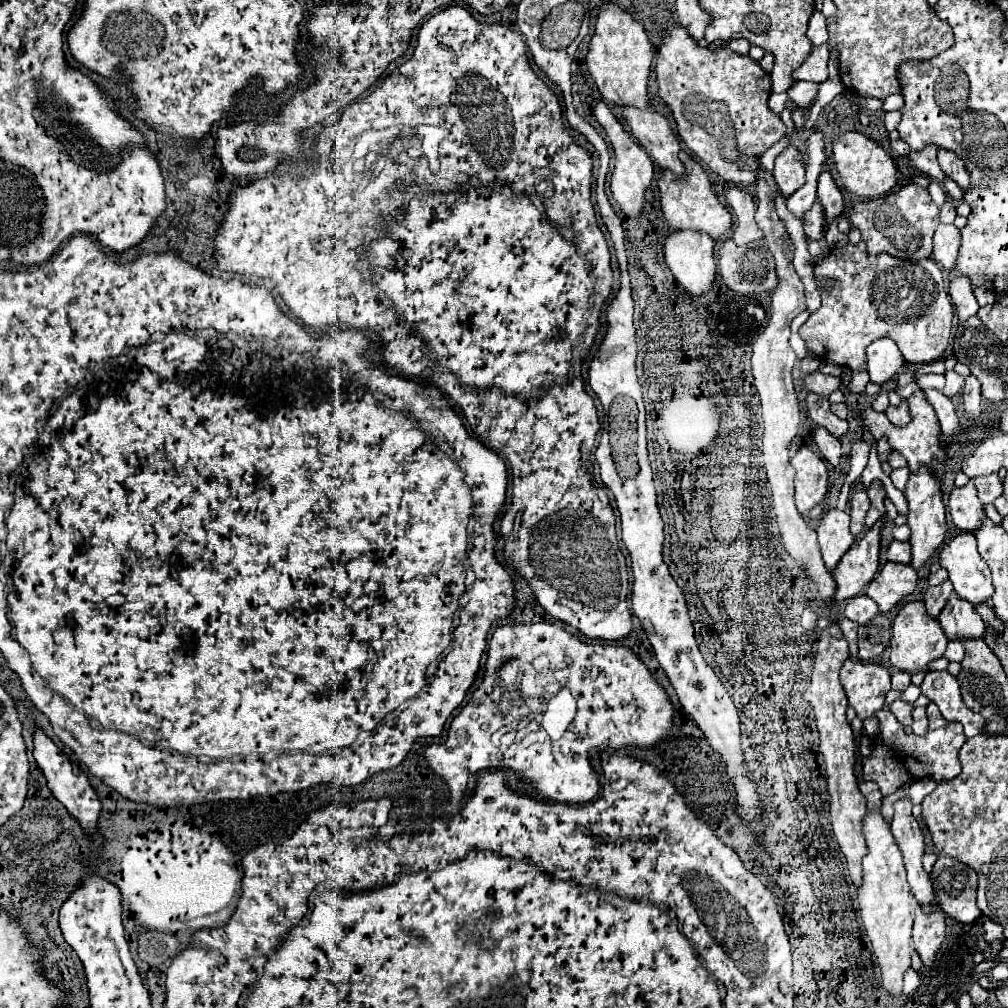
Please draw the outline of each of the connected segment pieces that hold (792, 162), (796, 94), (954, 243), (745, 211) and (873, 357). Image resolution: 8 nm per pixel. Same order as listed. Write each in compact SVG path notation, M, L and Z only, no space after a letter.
M792 144L776 156L774 166L774 180L782 192L782 196L788 196L796 192L804 184L804 154L794 148Z
M806 80L794 82L794 86L788 90L788 98L802 108L810 108L810 102L818 94L818 88L820 88L818 82L806 82Z
M940 224L934 232L934 252L932 258L940 262L948 272L952 270L958 250L960 250L960 230L954 224Z
M738 188L728 190L726 202L734 214L734 228L732 228L732 238L738 246L750 244L754 240L762 238L762 230L754 222L754 212L756 212L756 202L754 198Z
M890 338L874 340L866 348L866 356L868 356L870 382L876 382L876 384L884 384L886 380L894 378L898 370L906 364L896 342Z

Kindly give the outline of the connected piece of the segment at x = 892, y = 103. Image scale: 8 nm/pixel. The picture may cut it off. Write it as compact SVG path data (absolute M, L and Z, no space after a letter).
M901 94L890 95L883 102L884 104L881 110L883 110L884 112L900 110L901 107L904 105L903 96Z

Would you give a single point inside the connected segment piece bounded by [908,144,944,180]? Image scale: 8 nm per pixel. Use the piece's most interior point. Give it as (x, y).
(925, 160)

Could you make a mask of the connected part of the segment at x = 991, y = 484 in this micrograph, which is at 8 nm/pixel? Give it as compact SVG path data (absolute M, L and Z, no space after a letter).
M988 474L988 476L976 476L974 486L978 490L978 496L984 504L990 504L996 496L1000 496L1000 478L998 474Z

